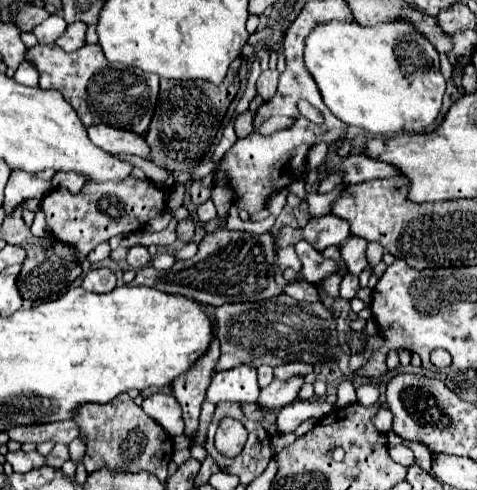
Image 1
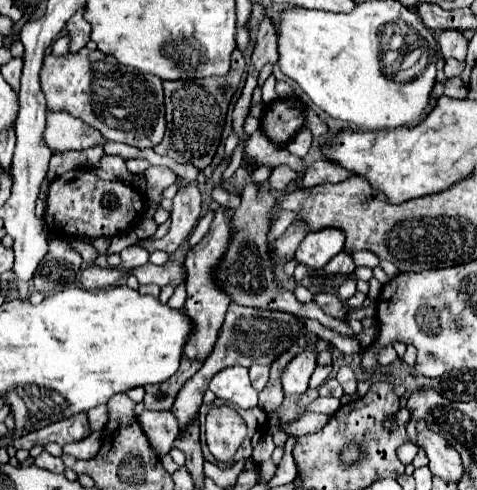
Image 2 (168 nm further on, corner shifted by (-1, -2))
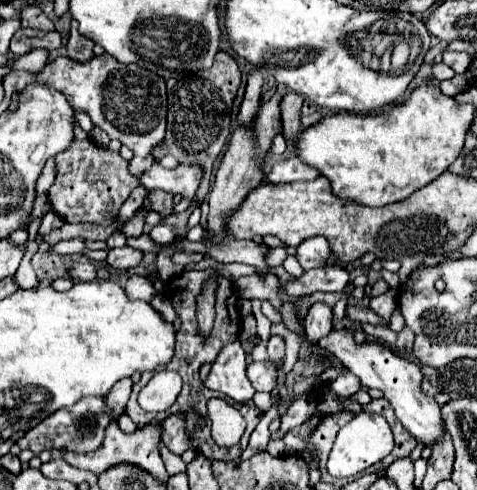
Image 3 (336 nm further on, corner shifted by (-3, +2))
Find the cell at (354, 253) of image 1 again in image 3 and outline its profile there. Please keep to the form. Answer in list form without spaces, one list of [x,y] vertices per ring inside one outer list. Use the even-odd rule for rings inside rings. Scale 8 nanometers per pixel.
[[[327,264],[323,268],[307,270],[301,278],[285,286],[287,296],[307,296],[315,292],[343,292],[349,282],[349,272],[341,264]]]

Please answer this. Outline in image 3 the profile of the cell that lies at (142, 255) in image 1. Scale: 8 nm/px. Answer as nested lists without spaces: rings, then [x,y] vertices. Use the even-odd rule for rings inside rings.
[[[123,246],[123,248],[111,248],[109,256],[107,256],[107,262],[113,268],[123,270],[123,268],[135,268],[135,266],[139,266],[141,258],[143,258],[141,250],[135,250],[131,246]]]

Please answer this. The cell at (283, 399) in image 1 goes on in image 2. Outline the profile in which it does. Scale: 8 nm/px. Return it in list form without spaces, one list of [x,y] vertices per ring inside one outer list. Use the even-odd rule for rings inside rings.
[[[309,342],[303,352],[299,352],[283,370],[281,382],[287,396],[299,396],[307,390],[309,378],[317,366],[317,352],[315,342]]]

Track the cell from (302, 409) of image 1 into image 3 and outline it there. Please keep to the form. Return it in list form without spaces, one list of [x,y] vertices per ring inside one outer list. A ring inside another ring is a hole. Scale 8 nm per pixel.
[[[347,372],[341,378],[337,378],[335,382],[331,382],[331,392],[337,394],[339,398],[347,398],[347,396],[355,394],[359,390],[359,386],[361,386],[361,380],[355,374]]]

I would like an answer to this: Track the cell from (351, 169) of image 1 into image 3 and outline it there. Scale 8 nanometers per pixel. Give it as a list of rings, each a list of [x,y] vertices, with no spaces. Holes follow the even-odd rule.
[[[285,158],[273,166],[273,170],[267,174],[267,182],[271,184],[285,184],[285,182],[295,182],[295,180],[315,180],[321,174],[313,168],[307,166],[301,158]]]

